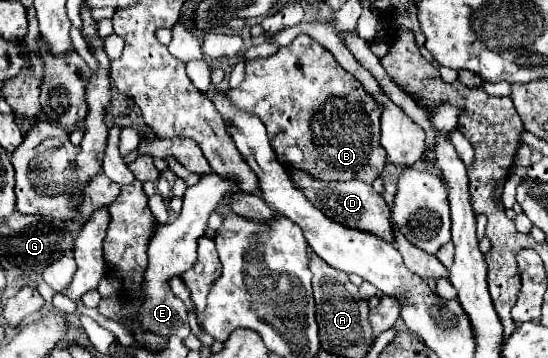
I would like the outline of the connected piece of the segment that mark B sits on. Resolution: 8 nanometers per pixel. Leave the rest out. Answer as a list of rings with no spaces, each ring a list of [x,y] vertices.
[[[299,34],[289,46],[279,48],[279,52],[273,56],[247,60],[245,78],[229,92],[229,98],[233,98],[237,108],[249,110],[265,122],[273,150],[277,150],[277,160],[281,164],[303,170],[317,180],[363,180],[373,184],[373,180],[381,176],[387,164],[387,154],[379,144],[381,106],[377,106],[377,102],[373,102],[373,98],[361,90],[361,84],[351,74],[345,74],[345,70],[337,66],[337,60],[333,54],[329,54],[327,48],[305,34]]]

